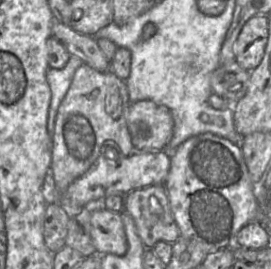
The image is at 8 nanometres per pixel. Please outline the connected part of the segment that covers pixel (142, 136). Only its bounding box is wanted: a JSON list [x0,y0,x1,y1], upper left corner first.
[127,100,174,151]

